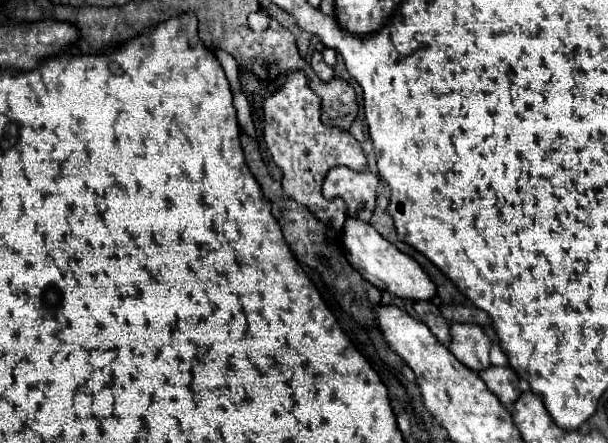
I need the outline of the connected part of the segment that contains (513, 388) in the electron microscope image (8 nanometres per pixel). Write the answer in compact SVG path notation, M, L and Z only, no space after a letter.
M487 367L483 371L479 371L479 377L485 381L485 385L489 387L491 393L497 395L497 399L503 405L513 405L515 399L521 395L519 389L519 377L511 367Z

